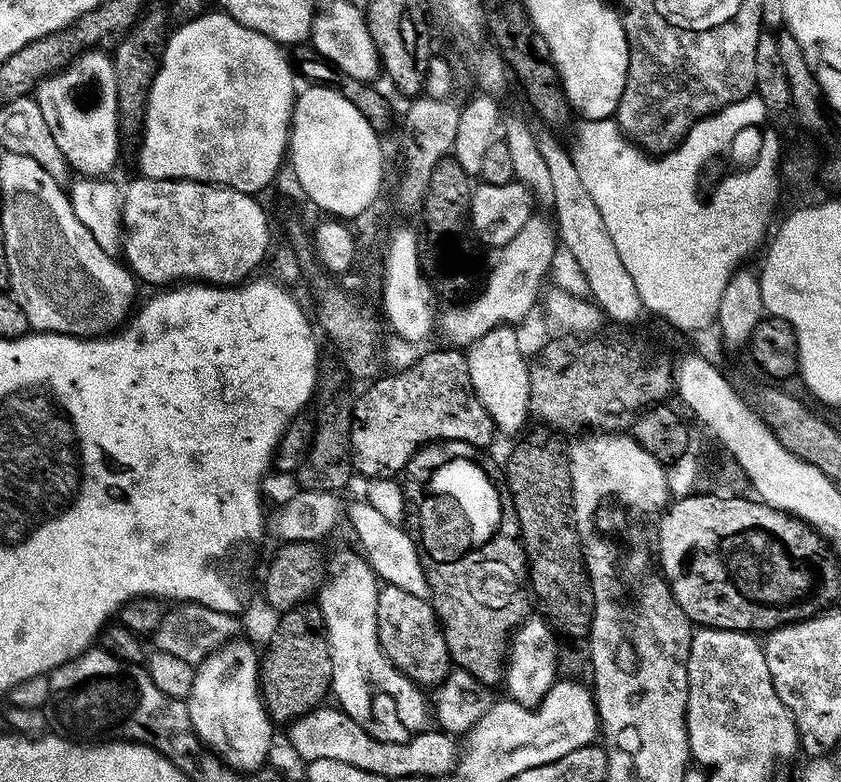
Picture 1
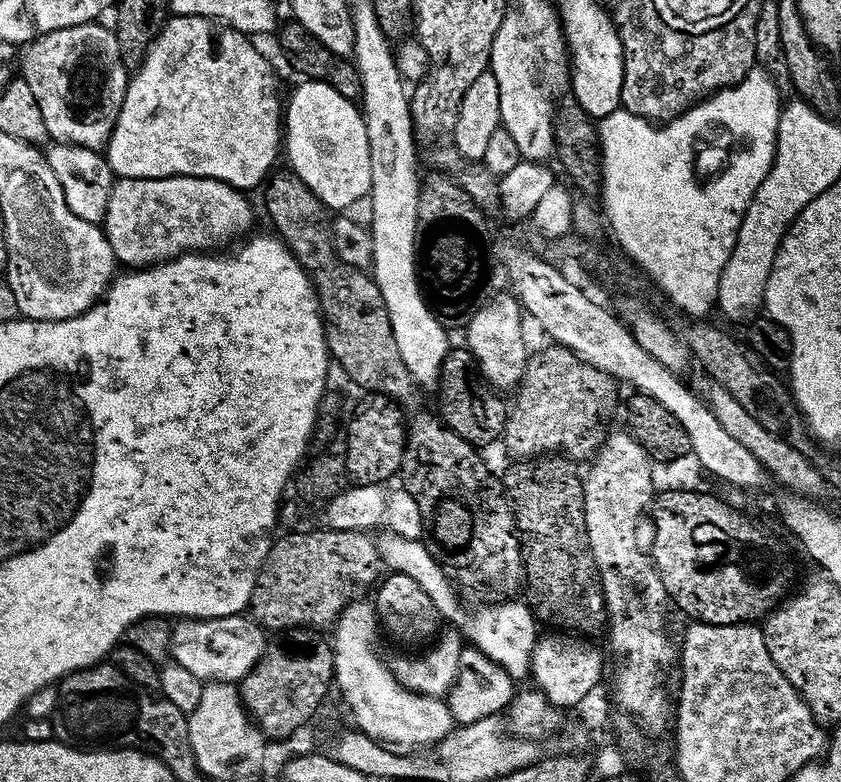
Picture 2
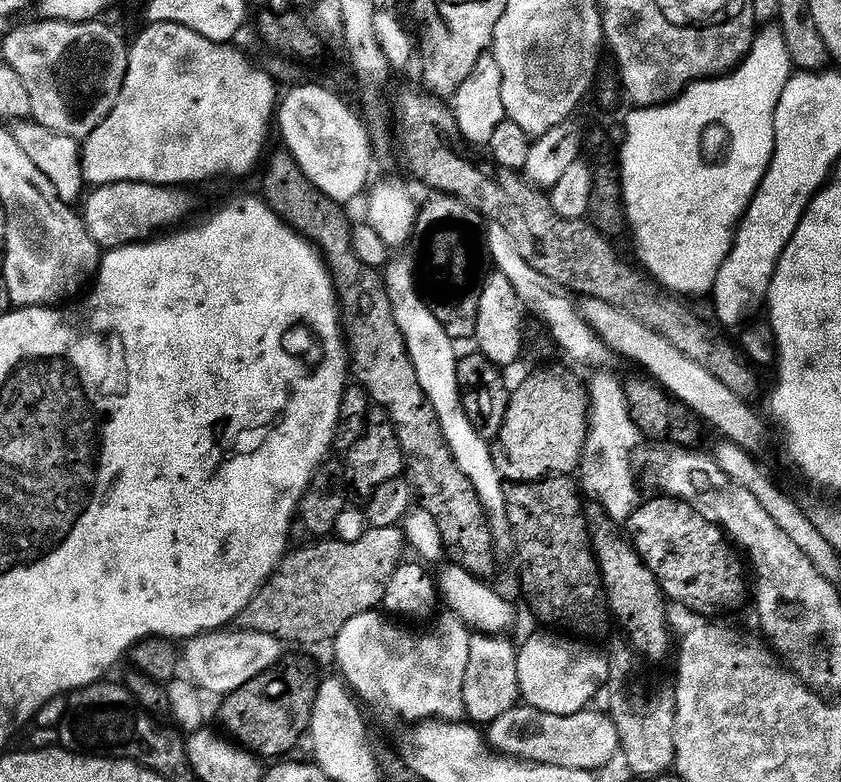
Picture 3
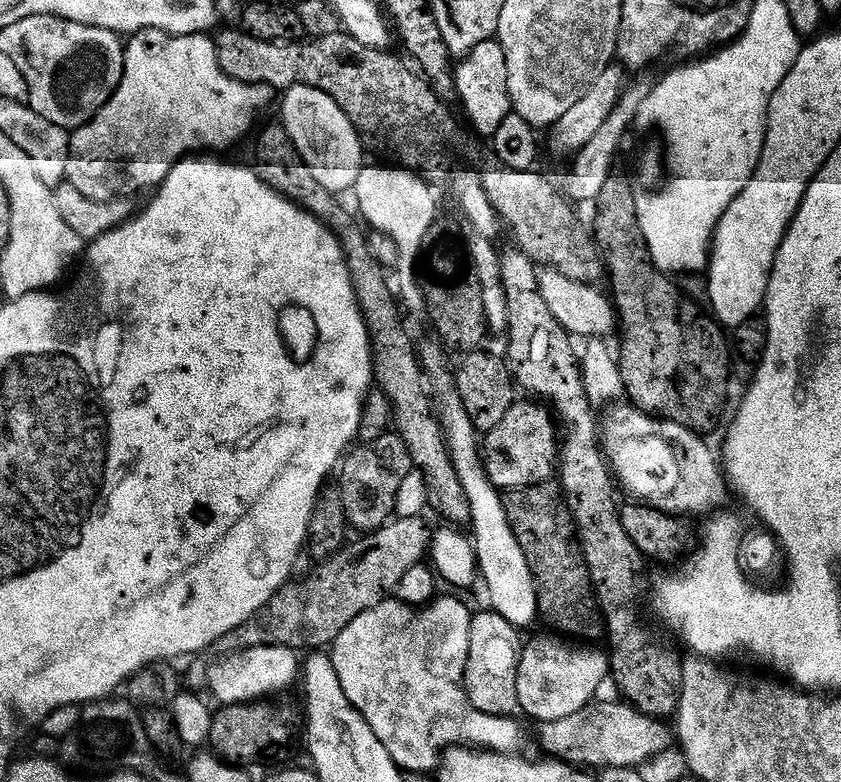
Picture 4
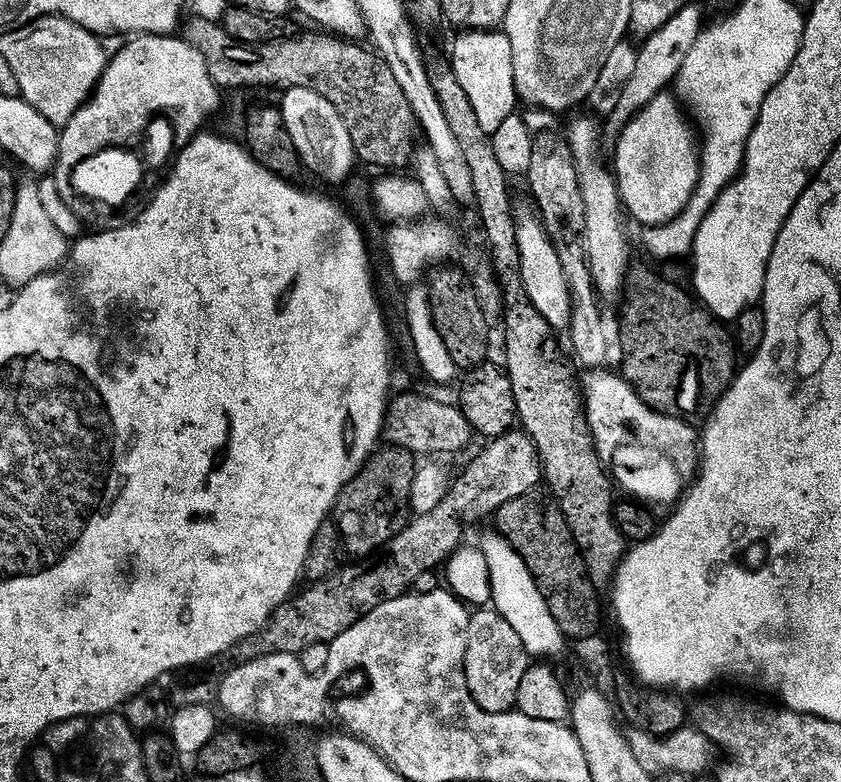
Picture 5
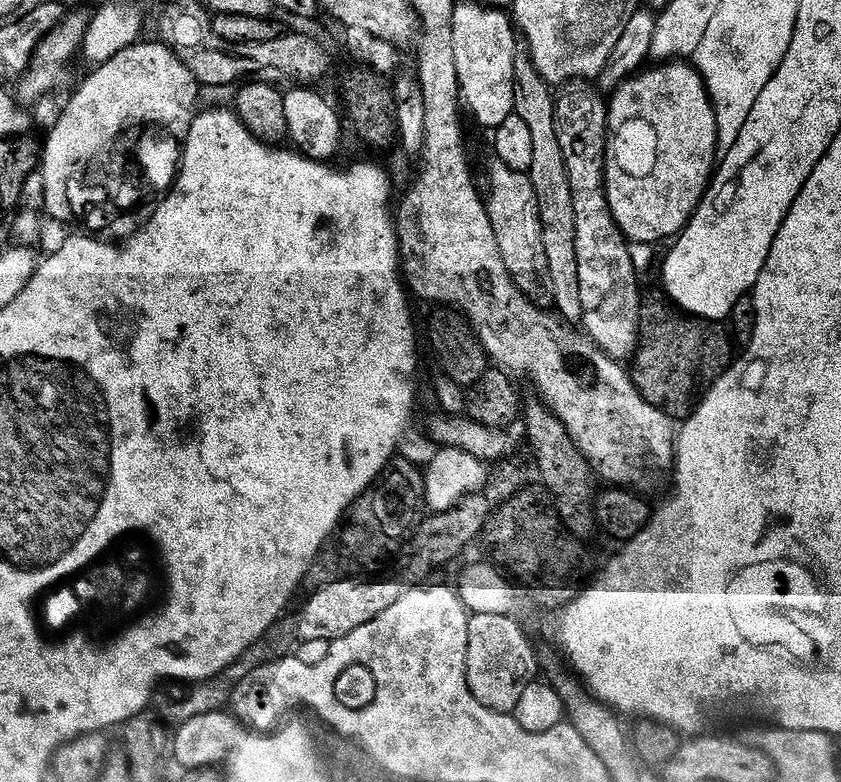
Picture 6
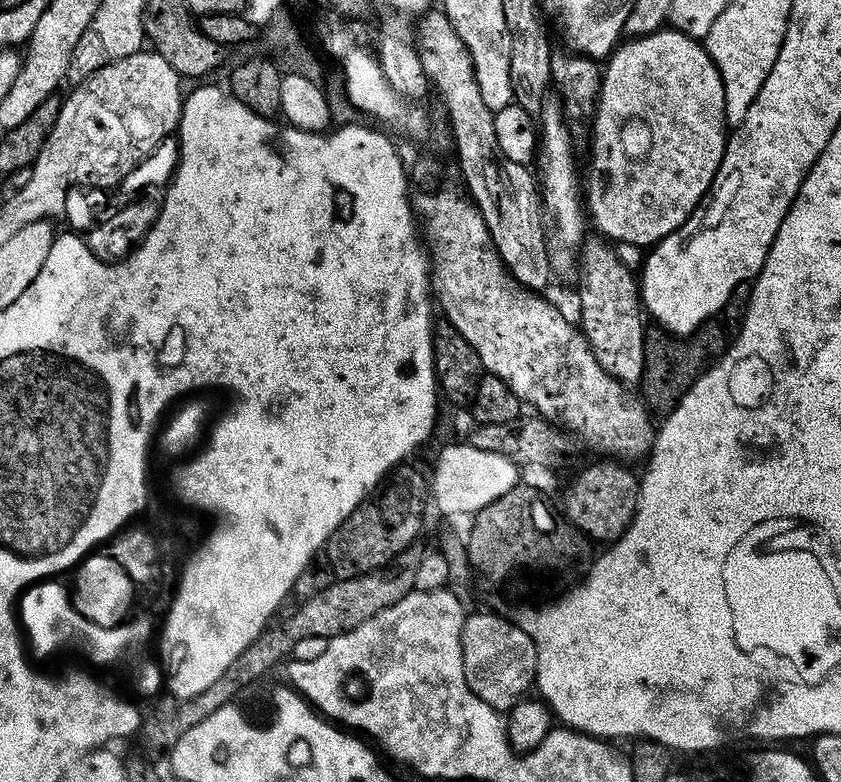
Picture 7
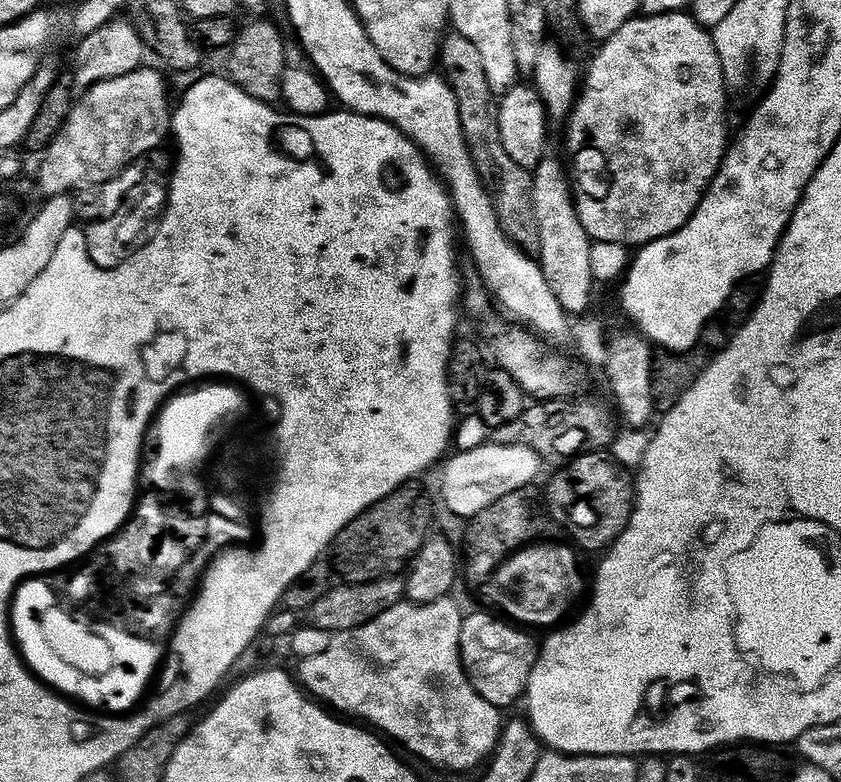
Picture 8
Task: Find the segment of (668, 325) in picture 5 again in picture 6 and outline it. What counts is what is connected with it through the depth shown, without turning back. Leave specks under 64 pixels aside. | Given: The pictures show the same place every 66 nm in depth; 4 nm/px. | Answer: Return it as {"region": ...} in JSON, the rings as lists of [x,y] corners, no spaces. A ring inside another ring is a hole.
{"region":[[[648,299],[641,303],[636,350],[630,356],[630,375],[638,394],[642,394],[650,406],[677,414],[693,403],[705,382],[715,380],[728,367],[734,348],[732,352],[723,323],[685,314],[671,303],[665,303]]]}

